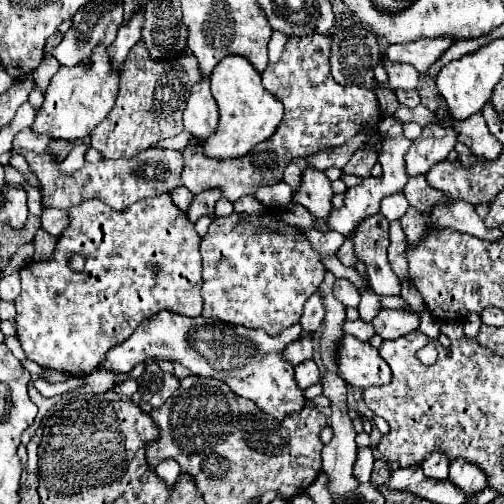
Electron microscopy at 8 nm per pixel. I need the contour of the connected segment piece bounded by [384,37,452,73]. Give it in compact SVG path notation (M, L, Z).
M450 37L438 39L418 39L406 45L388 45L384 55L392 63L410 63L418 73L426 73L428 67L452 45Z

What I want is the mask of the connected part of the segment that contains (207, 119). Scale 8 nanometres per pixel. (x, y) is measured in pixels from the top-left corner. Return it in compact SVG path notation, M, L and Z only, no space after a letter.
M202 79L192 87L188 97L184 109L184 129L204 141L208 135L212 135L212 131L216 131L218 121L220 115L216 111L216 101L210 95L210 83L208 79Z

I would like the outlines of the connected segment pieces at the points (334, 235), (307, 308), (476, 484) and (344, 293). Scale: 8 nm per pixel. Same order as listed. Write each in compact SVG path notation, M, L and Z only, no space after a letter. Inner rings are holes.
M306 231L306 239L312 243L312 247L322 253L322 255L328 255L328 253L336 253L340 249L340 245L344 243L344 237L336 231Z
M316 291L304 305L304 313L300 319L300 325L304 331L318 331L320 323L324 319L324 305L320 303L320 291Z
M455 459L450 462L448 479L464 493L476 493L488 487L486 475L472 463L464 459Z
M336 279L334 295L346 307L358 307L358 303L360 303L360 291L348 279Z

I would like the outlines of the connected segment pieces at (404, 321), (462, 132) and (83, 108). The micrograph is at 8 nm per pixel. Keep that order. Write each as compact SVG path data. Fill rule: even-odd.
M380 309L376 315L376 321L372 321L374 331L382 339L398 339L410 331L416 331L420 325L420 317L408 311L392 311L392 309Z
M476 113L476 115L468 117L466 121L460 121L458 125L454 125L454 129L458 131L458 141L462 141L474 155L484 157L488 161L492 161L500 155L502 143L498 143L490 135L486 121L482 119L482 113Z
M98 43L92 49L92 55L88 61L76 65L76 67L64 67L60 65L58 73L52 77L44 105L36 113L36 121L32 129L36 133L48 133L52 139L66 139L76 141L82 137L88 137L92 129L106 119L106 115L112 111L118 87L120 87L120 71L114 67L108 55L108 47Z

